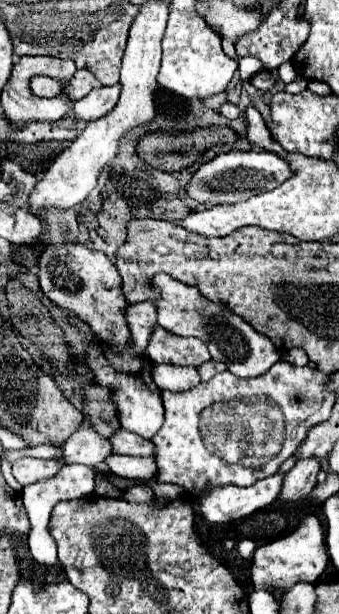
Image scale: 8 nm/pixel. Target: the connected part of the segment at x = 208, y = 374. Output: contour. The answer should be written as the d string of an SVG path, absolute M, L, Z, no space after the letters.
M209 360L209 362L205 362L203 366L199 366L197 370L199 370L199 374L201 374L201 380L203 380L203 382L207 382L207 380L211 380L215 374L219 374L219 372L227 370L227 366L223 366L223 362Z

